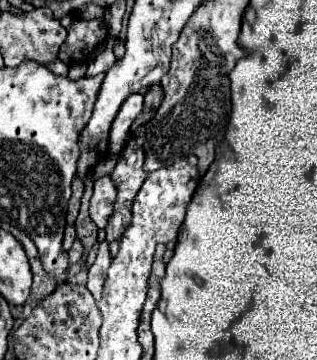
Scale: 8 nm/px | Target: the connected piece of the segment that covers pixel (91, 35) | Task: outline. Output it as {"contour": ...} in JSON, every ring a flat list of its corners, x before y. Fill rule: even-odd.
{"contour":[[77,20,69,26,65,46,61,46,61,60,67,64,85,62,95,52,99,42,105,40,107,30,101,20]]}

